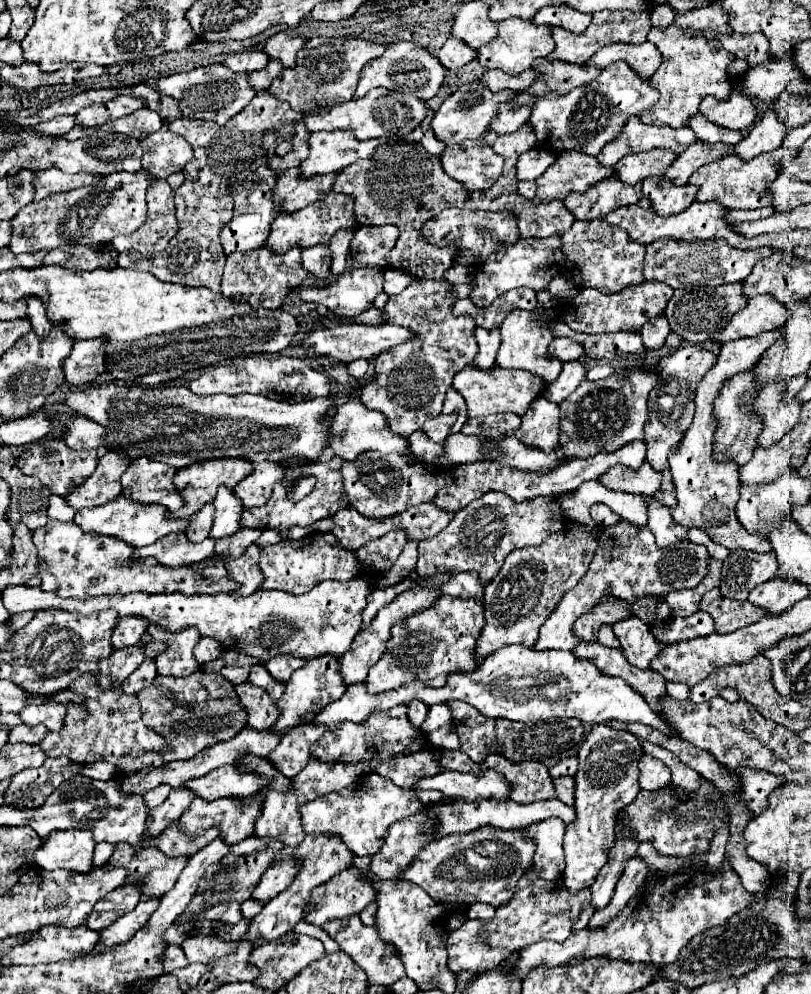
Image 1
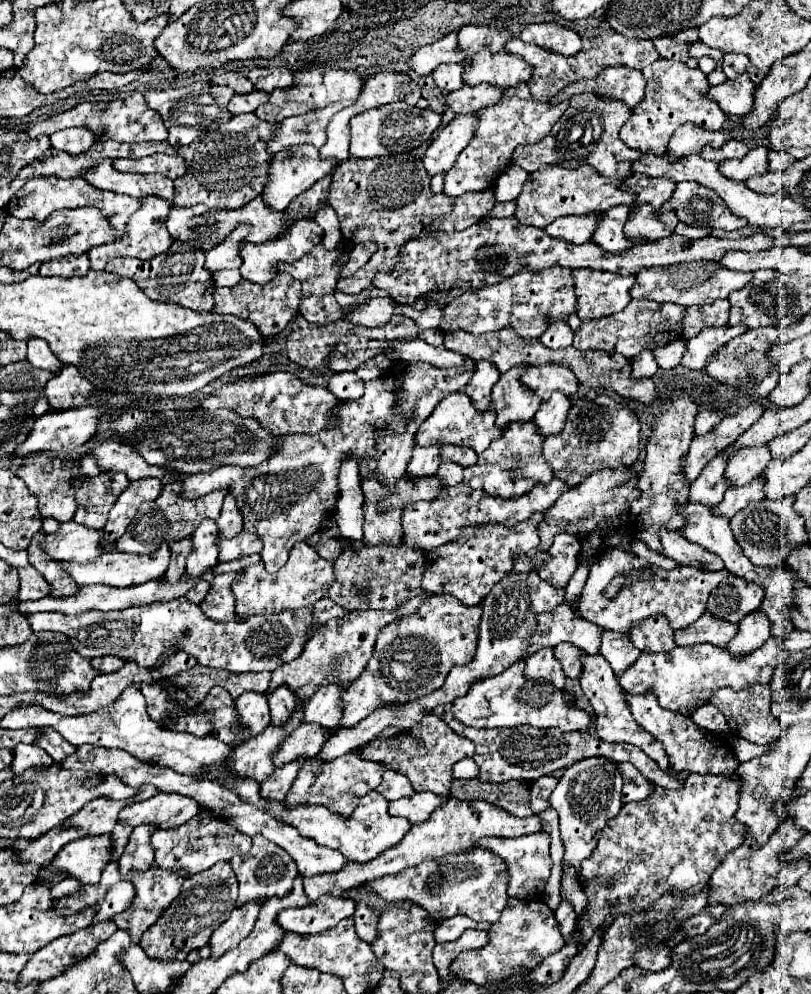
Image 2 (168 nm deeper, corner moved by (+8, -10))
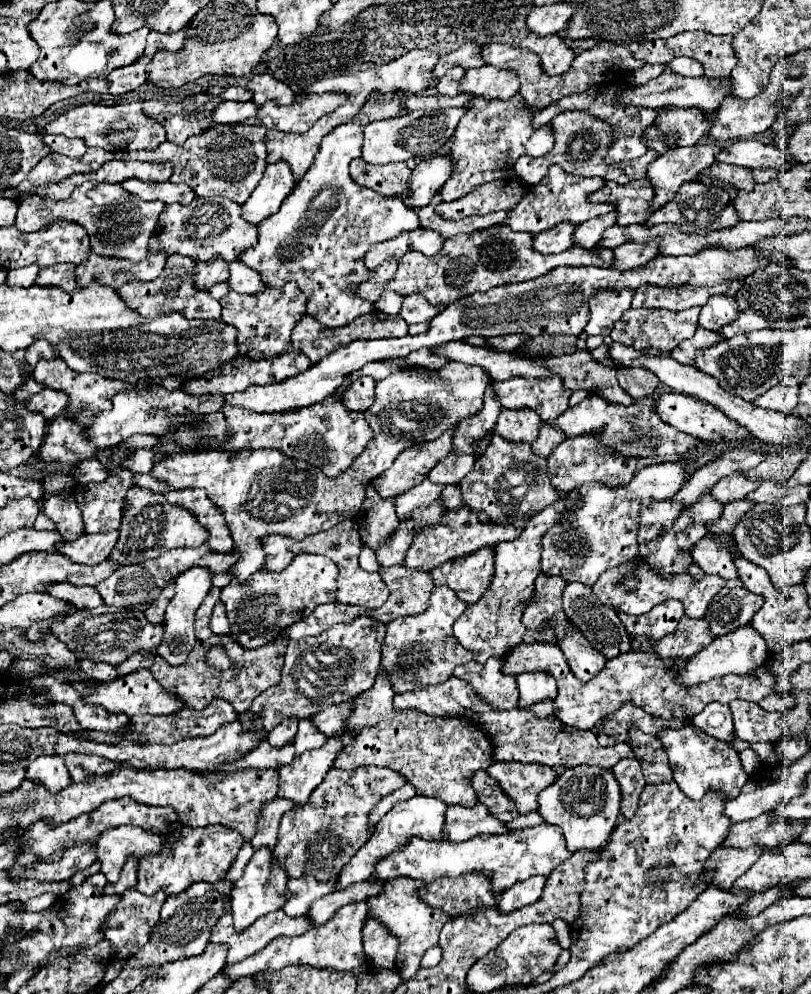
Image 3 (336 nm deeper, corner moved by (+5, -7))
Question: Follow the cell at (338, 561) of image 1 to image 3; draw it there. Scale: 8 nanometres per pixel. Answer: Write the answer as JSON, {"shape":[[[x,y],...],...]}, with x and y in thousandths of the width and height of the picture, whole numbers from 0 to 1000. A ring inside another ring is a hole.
{"shape":[[[366,557],[361,561],[361,565],[346,575],[319,573],[305,586],[292,586],[292,581],[287,581],[285,588],[273,594],[273,604],[280,610],[280,622],[285,626],[285,638],[290,640],[290,644],[300,652],[319,652],[319,650],[329,648],[332,646],[329,634],[359,630],[361,626],[381,620],[383,614],[388,614],[393,608],[413,606],[413,602],[416,602],[416,577],[418,577],[418,573],[416,573],[416,569],[411,569],[411,565],[406,561],[401,561],[396,557]]]}

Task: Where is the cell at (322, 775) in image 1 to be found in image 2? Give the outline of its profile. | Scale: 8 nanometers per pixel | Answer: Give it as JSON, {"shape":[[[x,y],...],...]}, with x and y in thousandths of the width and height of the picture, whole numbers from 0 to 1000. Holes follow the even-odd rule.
{"shape":[[[311,842],[308,858],[286,862],[284,870],[286,876],[291,878],[293,892],[296,892],[291,912],[298,912],[311,906],[328,906],[333,902],[353,902],[360,896],[360,888],[367,880],[360,862],[350,854],[343,854],[343,850],[333,850],[333,846],[328,846],[326,842]]]}

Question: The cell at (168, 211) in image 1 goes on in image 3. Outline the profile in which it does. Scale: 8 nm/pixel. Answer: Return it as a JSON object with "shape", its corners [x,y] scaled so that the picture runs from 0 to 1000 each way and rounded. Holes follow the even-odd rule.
{"shape":[[[189,252],[181,254],[179,264],[159,264],[157,260],[125,260],[122,256],[110,254],[107,264],[100,264],[100,268],[92,270],[92,278],[95,286],[122,280],[129,286],[147,290],[159,282],[191,282],[203,264],[203,256],[189,256]]]}

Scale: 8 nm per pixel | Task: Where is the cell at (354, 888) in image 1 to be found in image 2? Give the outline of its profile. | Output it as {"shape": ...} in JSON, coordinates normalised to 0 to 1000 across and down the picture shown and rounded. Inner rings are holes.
{"shape":[[[397,902],[392,910],[370,914],[348,914],[340,923],[343,931],[355,939],[385,941],[414,933],[422,925],[436,921],[436,906],[424,902]]]}

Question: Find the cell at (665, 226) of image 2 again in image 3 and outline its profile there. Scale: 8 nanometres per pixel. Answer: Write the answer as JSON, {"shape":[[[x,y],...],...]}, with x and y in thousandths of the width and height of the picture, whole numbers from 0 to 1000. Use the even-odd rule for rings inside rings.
{"shape":[[[771,243],[758,252],[756,270],[761,272],[781,272],[785,268],[798,266],[810,258],[810,243],[800,243],[800,247],[790,247],[790,243]]]}

